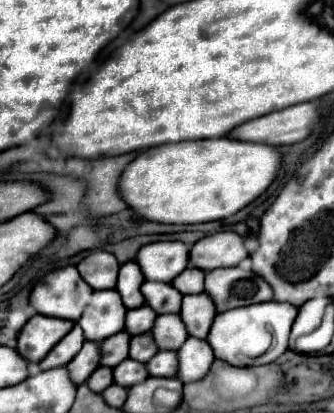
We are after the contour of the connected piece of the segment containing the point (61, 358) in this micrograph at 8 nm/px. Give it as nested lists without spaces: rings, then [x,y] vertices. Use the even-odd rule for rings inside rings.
[[[75,325],[75,329],[71,333],[67,333],[51,351],[49,355],[45,355],[45,359],[39,363],[41,371],[53,369],[57,365],[67,365],[83,347],[85,337],[83,337],[83,329],[79,325]]]

